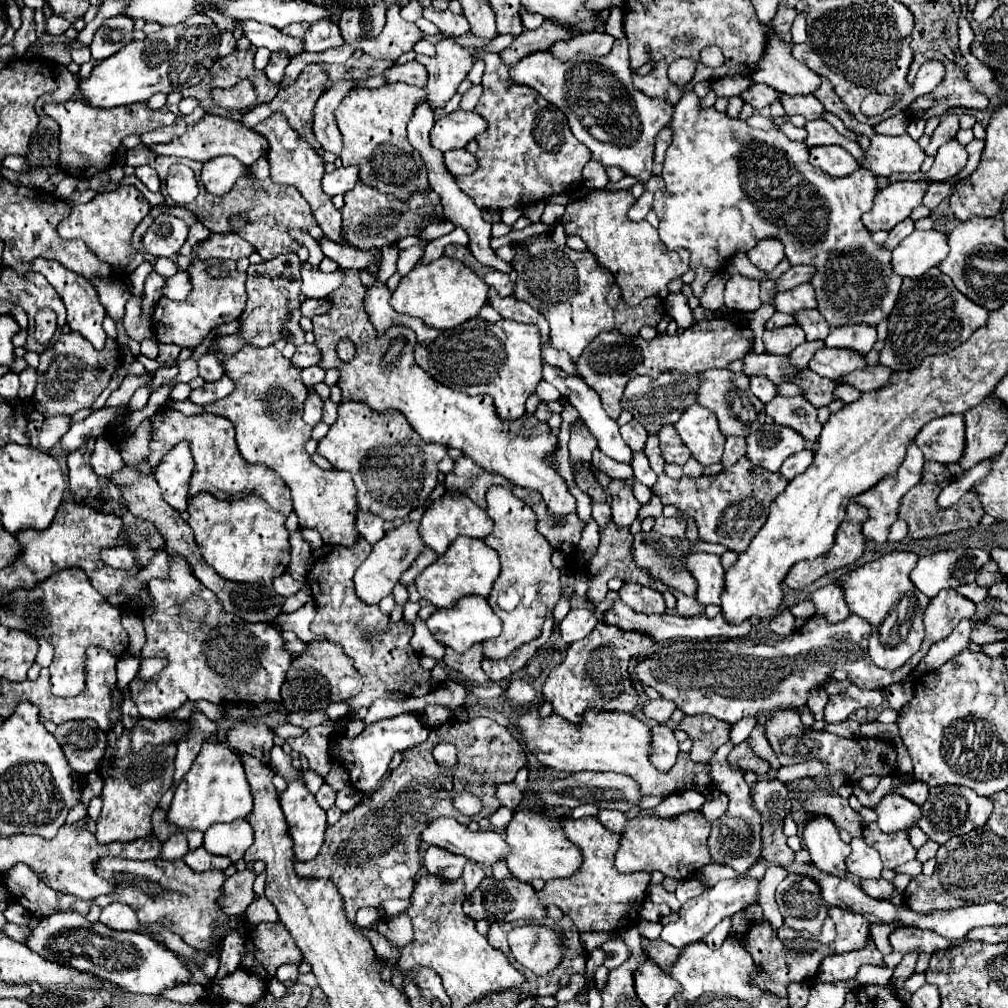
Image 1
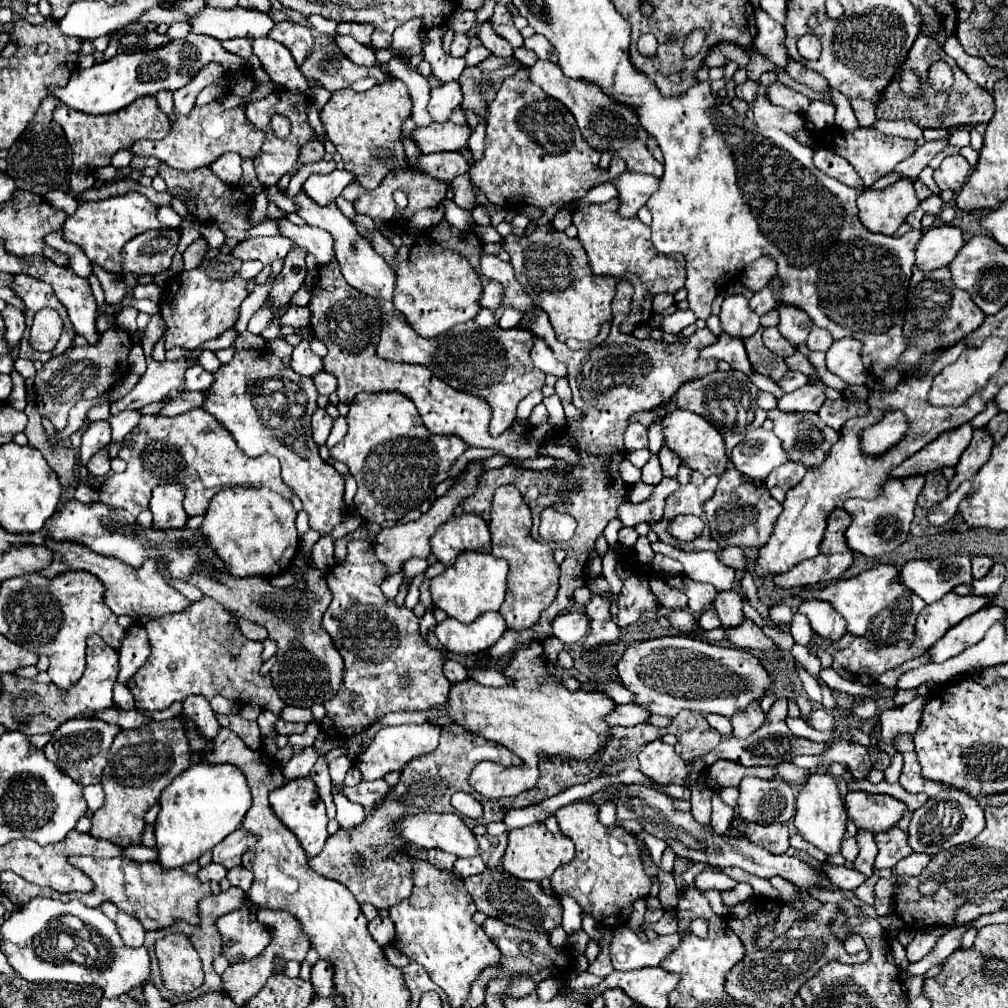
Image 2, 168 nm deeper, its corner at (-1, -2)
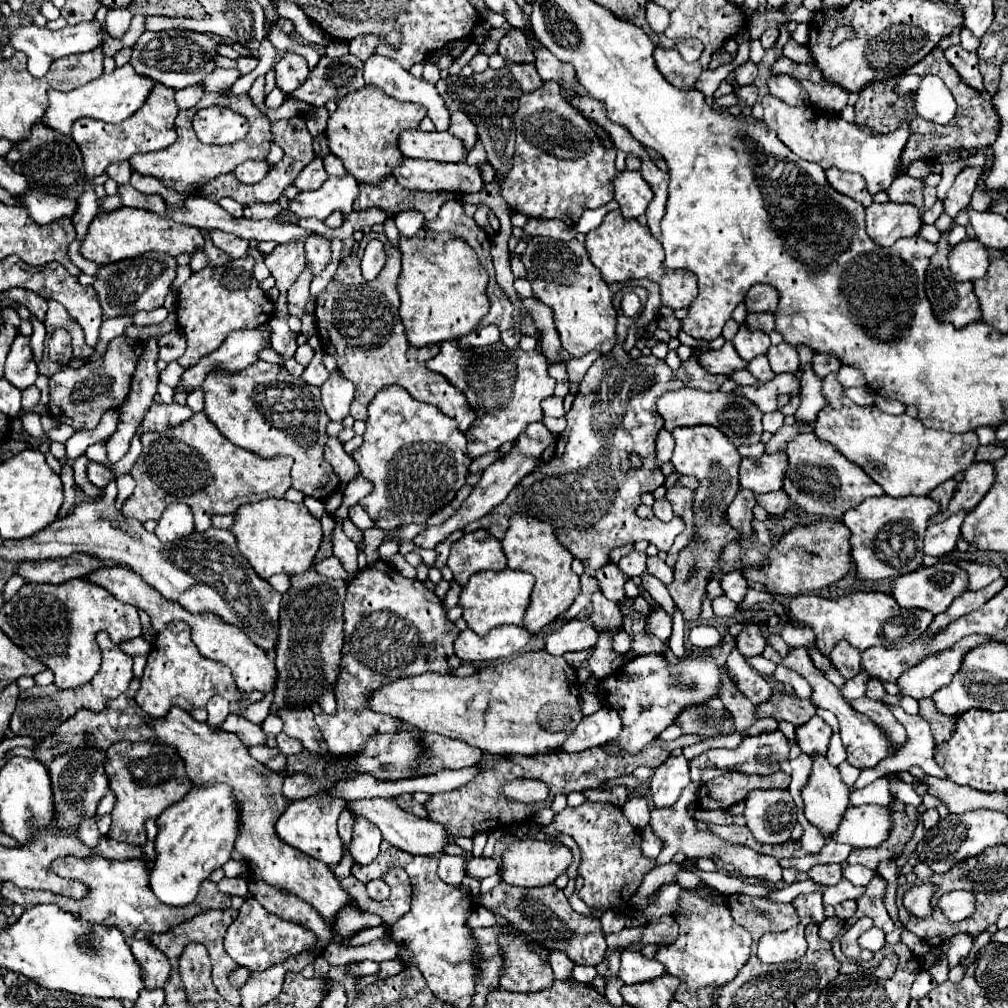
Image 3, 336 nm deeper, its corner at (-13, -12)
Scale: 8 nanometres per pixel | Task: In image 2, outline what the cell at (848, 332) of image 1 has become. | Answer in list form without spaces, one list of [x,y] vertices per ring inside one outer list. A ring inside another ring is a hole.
[[[847,337],[833,341],[833,345],[827,351],[827,369],[841,377],[845,383],[865,383],[869,373],[861,359],[863,343],[859,339]]]

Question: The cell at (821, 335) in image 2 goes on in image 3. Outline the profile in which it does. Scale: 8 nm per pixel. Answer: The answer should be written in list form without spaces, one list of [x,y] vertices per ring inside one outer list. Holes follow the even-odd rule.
[[[815,355],[811,359],[811,367],[815,371],[815,375],[823,381],[829,373],[837,373],[839,371],[839,361],[835,361],[835,357],[823,357],[823,355]]]

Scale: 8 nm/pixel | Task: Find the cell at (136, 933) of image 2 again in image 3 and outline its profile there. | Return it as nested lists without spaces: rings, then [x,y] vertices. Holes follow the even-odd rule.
[[[147,939],[131,941],[131,953],[139,961],[143,969],[143,979],[145,979],[145,989],[163,989],[165,981],[171,977],[171,963],[169,959],[159,953]]]

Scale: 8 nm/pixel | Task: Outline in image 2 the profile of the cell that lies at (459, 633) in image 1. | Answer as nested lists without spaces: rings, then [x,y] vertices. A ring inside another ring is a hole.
[[[483,613],[469,625],[447,617],[435,625],[433,633],[449,653],[477,655],[487,651],[487,647],[491,647],[491,643],[495,643],[505,629],[505,619],[499,613]]]

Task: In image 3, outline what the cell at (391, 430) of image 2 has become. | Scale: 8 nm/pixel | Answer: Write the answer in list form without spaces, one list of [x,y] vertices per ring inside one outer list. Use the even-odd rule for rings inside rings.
[[[399,385],[381,389],[369,403],[367,431],[363,433],[363,445],[353,453],[355,463],[361,467],[361,475],[373,483],[373,491],[359,501],[359,505],[373,519],[379,529],[395,529],[405,523],[425,523],[433,513],[453,501],[455,493],[465,483],[471,459],[467,455],[465,433],[459,431],[457,421],[443,415],[437,407],[413,399]]]

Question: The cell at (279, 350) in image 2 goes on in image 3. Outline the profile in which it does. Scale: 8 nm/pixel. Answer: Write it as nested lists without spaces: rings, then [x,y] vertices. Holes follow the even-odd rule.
[[[307,343],[301,345],[301,347],[297,347],[297,353],[295,353],[295,361],[297,363],[301,363],[303,367],[307,367],[311,359],[313,359],[313,349]]]

